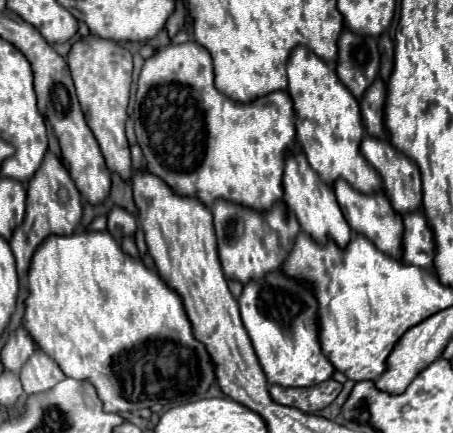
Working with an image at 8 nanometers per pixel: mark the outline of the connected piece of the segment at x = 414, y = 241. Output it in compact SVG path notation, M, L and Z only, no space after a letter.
M420 210L402 214L404 234L402 234L402 262L418 264L420 268L432 268L434 242L426 218Z

